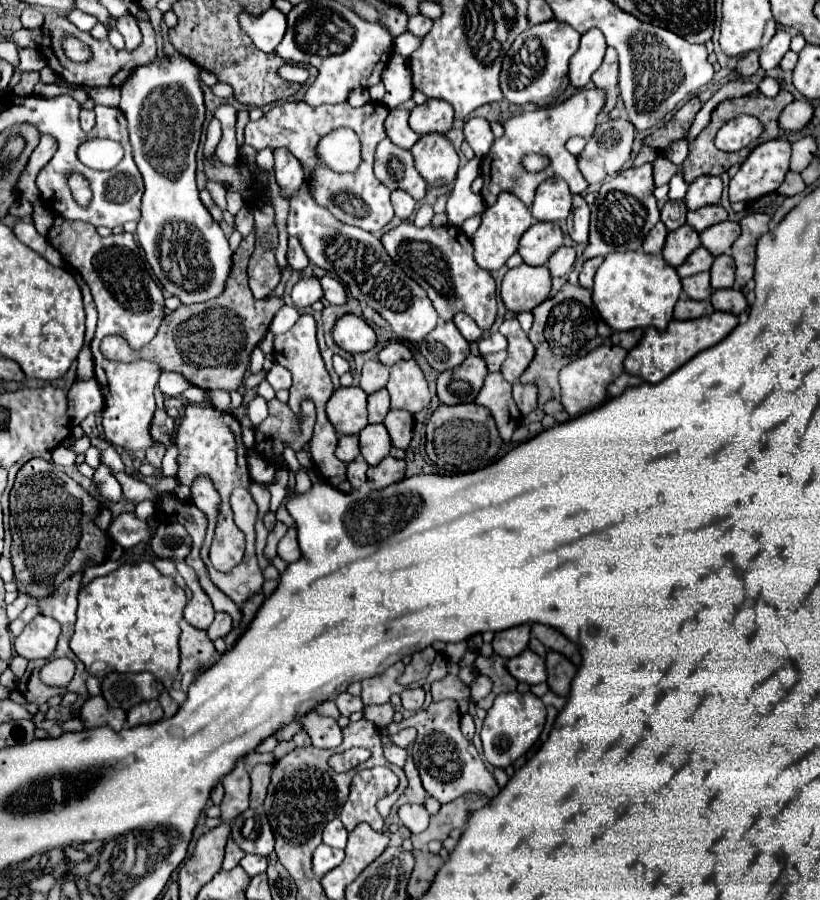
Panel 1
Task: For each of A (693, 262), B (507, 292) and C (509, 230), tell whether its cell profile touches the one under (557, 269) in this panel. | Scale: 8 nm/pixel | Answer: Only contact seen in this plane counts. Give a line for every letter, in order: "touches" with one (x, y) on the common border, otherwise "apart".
A: apart
B: touches (548, 271)
C: apart

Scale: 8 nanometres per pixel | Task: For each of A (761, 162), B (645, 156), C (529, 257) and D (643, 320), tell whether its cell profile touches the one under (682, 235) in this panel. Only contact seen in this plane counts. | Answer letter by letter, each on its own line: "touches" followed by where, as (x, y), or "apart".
A: apart
B: apart
C: apart
D: touches (668, 263)

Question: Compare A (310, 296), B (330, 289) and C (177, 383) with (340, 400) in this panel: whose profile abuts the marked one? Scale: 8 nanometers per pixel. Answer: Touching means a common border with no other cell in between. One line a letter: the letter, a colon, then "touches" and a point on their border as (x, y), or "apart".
A: apart
B: apart
C: apart

